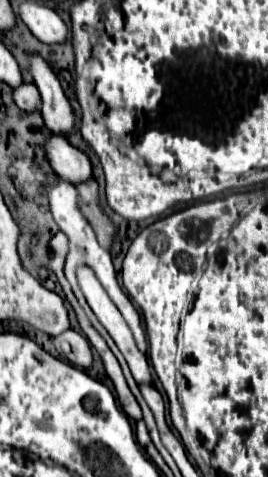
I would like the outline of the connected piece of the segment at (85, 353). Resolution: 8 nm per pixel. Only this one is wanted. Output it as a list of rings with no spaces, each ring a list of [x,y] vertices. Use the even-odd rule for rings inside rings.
[[[66,330],[54,338],[54,346],[56,346],[58,354],[64,360],[68,360],[70,364],[84,368],[84,370],[88,370],[92,366],[92,360],[94,360],[92,348],[90,348],[90,342],[82,334],[78,334],[74,330]]]

